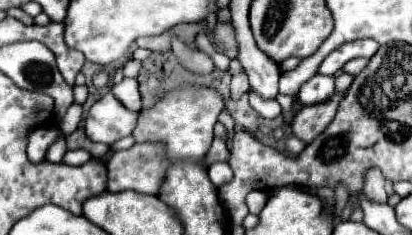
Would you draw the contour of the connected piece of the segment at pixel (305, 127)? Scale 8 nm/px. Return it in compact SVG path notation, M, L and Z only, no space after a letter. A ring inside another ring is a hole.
M335 91L331 95L331 99L327 99L327 101L321 101L315 105L305 105L293 119L293 125L291 125L293 135L311 143L311 139L317 137L331 123L341 99L343 99L343 93Z

